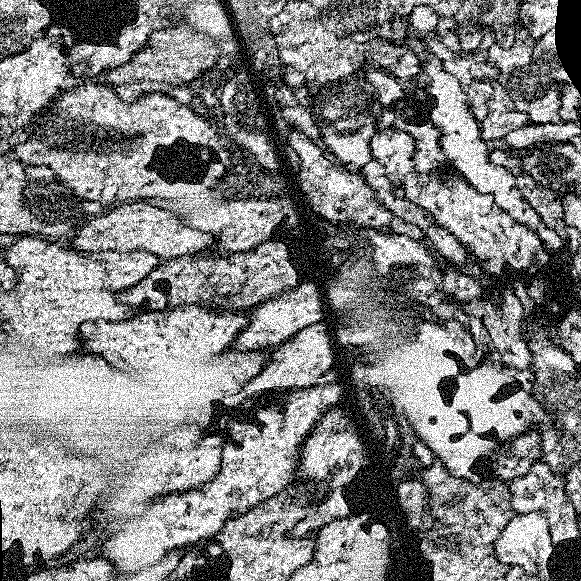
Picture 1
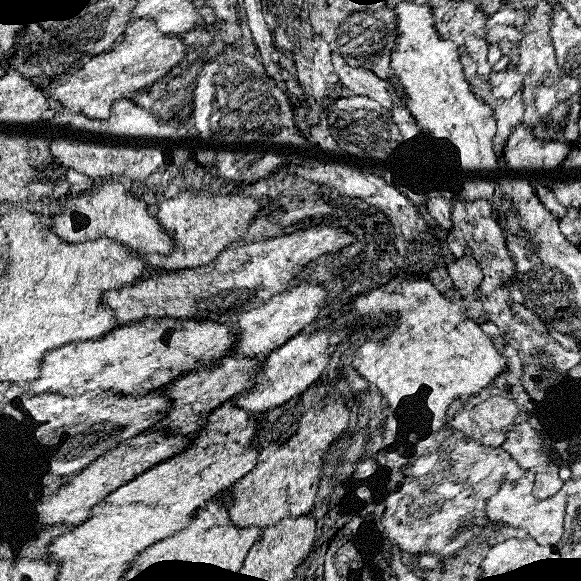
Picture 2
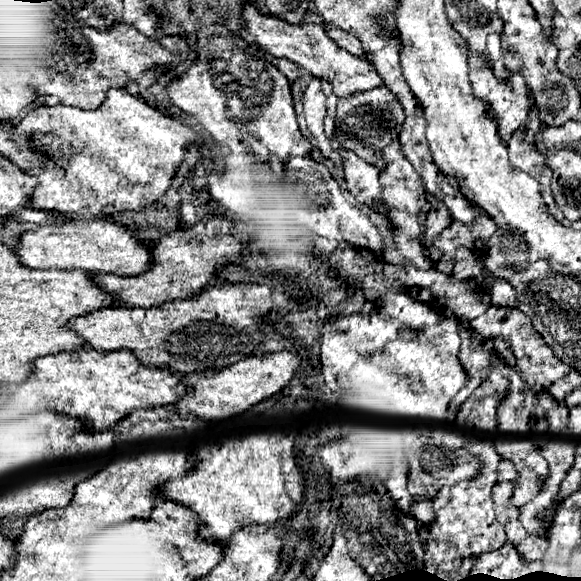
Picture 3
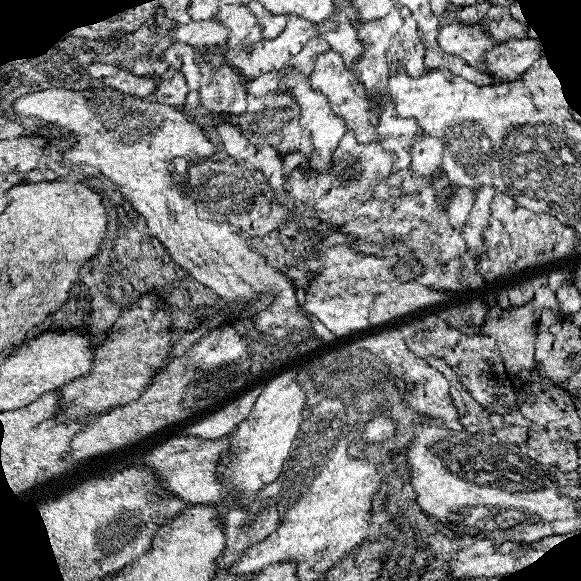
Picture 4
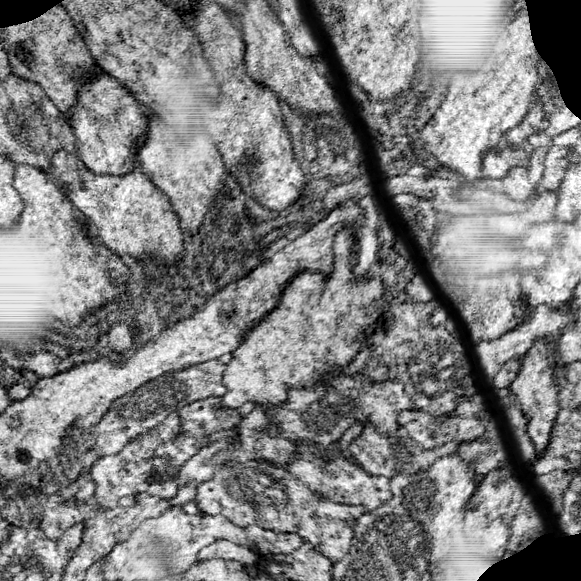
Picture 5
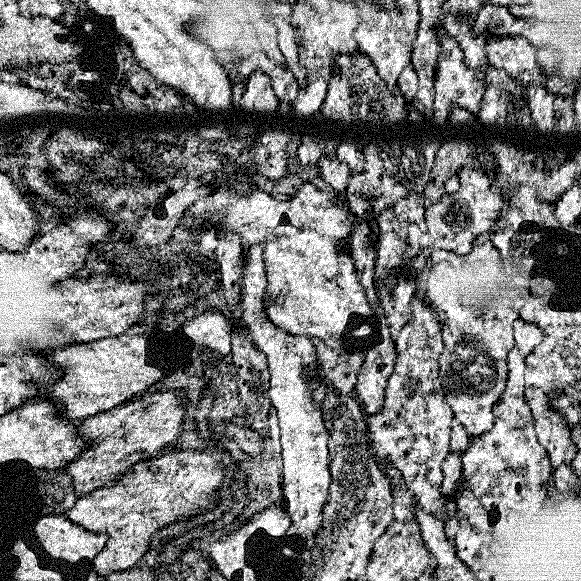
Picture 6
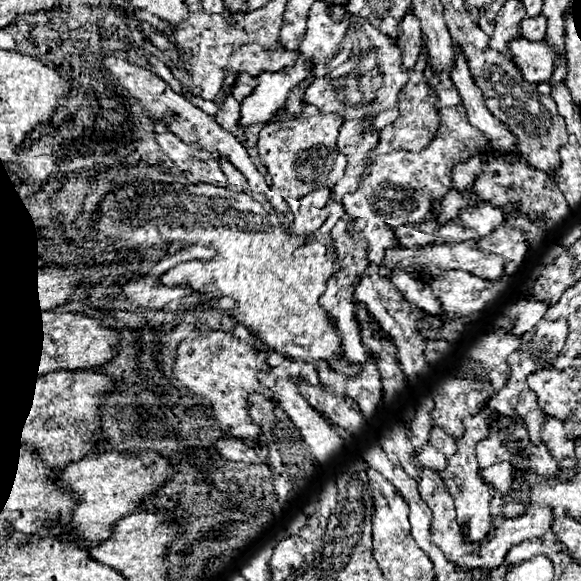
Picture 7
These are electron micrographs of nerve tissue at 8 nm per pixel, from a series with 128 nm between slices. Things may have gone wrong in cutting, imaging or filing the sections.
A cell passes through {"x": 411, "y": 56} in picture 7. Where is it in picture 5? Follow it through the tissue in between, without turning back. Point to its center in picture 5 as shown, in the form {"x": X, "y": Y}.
{"x": 508, "y": 371}

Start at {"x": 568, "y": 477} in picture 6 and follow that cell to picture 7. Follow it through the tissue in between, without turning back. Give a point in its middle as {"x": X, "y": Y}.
{"x": 509, "y": 441}

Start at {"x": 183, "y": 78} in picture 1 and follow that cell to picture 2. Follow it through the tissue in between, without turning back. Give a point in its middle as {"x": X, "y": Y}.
{"x": 91, "y": 85}

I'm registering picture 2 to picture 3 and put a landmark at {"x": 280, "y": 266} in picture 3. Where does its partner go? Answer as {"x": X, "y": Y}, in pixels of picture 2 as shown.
{"x": 265, "y": 231}

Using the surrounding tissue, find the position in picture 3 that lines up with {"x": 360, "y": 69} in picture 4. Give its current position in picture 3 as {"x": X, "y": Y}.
{"x": 445, "y": 130}

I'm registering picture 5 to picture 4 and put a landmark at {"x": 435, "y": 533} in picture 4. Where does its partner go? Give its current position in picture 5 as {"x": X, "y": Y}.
{"x": 8, "y": 387}

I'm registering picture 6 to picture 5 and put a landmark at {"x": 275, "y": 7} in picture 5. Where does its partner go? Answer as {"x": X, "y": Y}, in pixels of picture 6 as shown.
{"x": 22, "y": 249}

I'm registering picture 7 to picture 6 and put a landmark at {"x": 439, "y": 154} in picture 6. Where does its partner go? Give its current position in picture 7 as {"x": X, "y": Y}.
{"x": 452, "y": 202}

